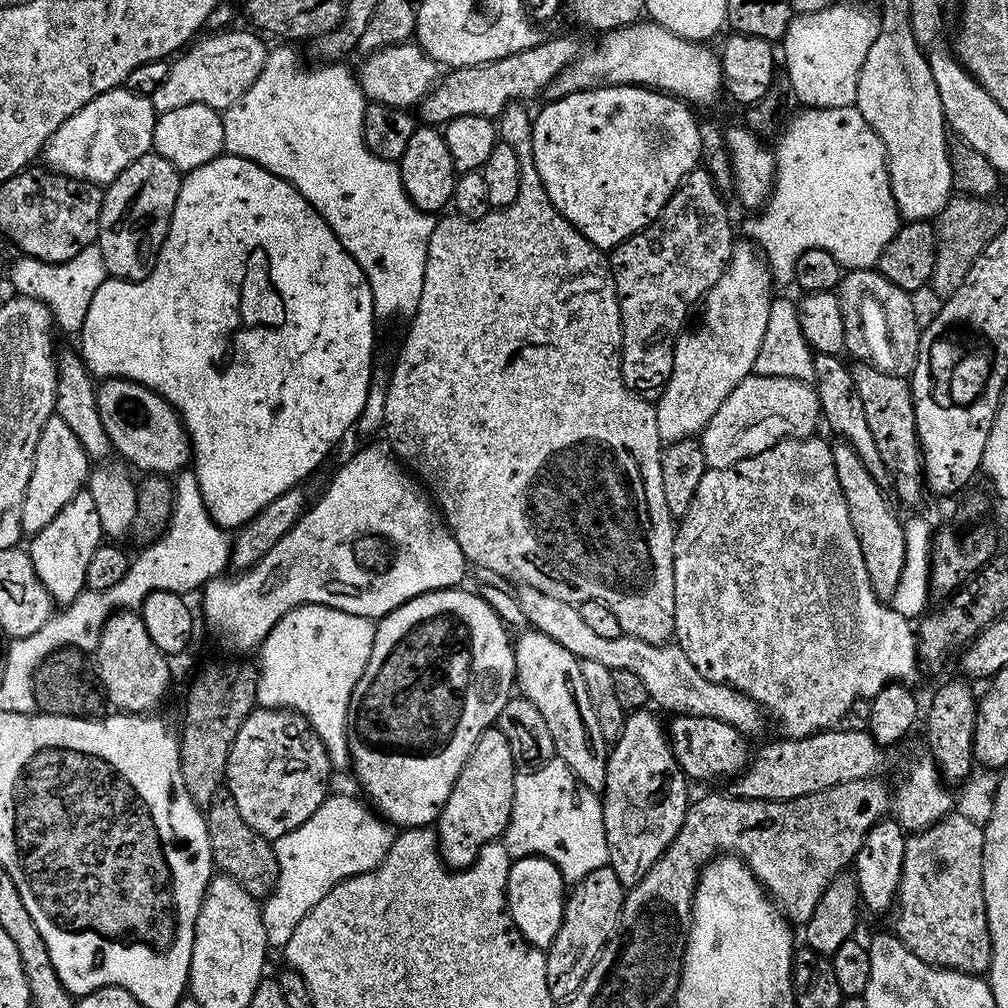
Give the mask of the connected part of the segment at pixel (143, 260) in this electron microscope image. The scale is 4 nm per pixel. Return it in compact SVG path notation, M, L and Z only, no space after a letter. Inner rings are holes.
M149 154L138 158L113 184L108 185L100 205L100 235L98 246L104 255L109 277L117 280L139 282L145 280L152 271L152 265L160 255L160 247L166 242L168 231L174 218L174 206L178 206L178 194L182 183L182 173L166 158Z

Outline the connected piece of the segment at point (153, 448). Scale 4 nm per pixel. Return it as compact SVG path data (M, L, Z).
M112 378L99 385L96 401L113 449L121 452L133 469L141 468L144 474L168 474L164 472L180 472L187 464L189 467L190 437L179 411L156 392L130 380Z

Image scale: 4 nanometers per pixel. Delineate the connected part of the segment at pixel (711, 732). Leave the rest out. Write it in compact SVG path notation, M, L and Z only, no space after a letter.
M676 716L673 721L672 728L670 724L672 753L689 781L712 780L715 776L739 773L749 763L750 751L744 745L745 737L733 724L718 722L708 716Z

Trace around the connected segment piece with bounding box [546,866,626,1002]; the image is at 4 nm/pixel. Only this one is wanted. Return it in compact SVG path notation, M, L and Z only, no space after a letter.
M610 866L602 870L594 870L594 874L579 881L571 889L567 897L562 928L558 931L557 940L546 952L548 981L553 1001L560 1002L567 996L575 997L583 989L584 981L592 973L596 961L617 935L625 899L625 886Z

